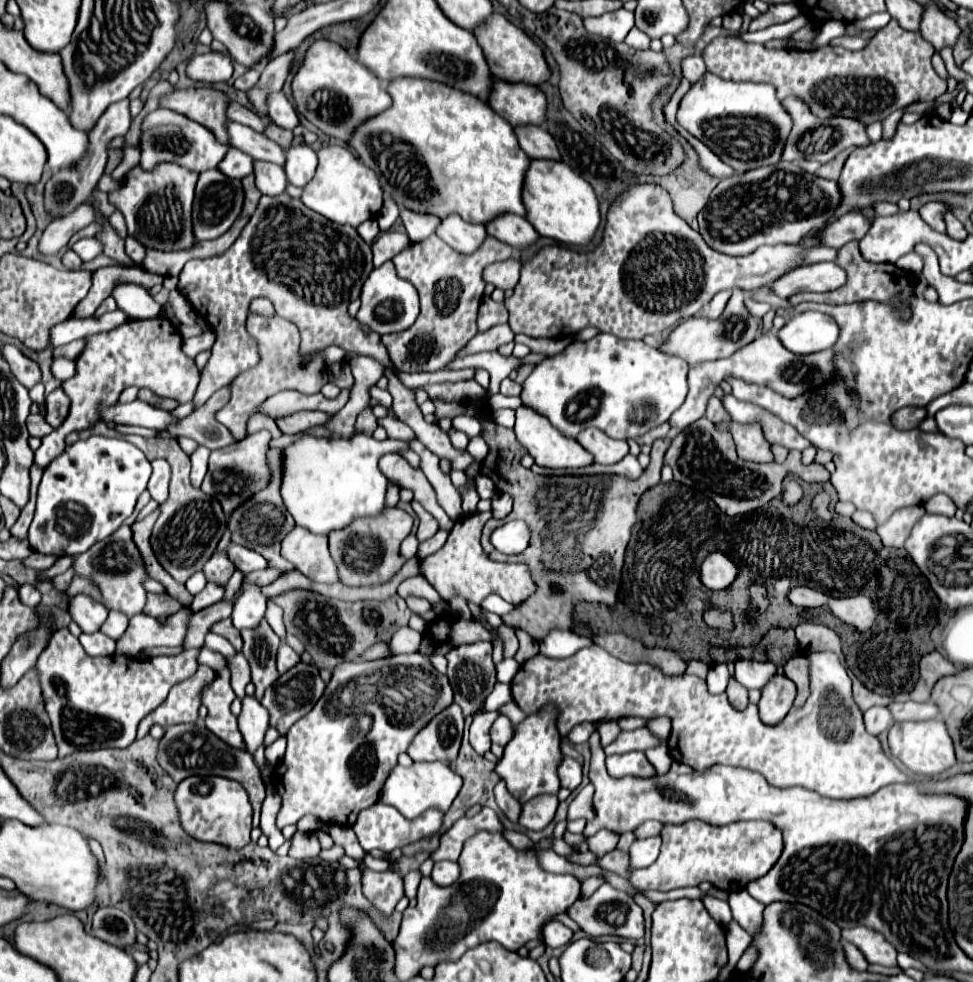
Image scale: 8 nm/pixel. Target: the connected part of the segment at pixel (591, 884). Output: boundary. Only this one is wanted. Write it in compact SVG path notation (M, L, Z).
M590 876L590 878L586 878L584 882L582 882L582 896L588 896L588 894L592 894L600 884L604 884L606 882L606 878L604 876Z

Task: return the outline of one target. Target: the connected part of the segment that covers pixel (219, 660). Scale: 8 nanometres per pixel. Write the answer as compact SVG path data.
M202 646L200 652L198 652L198 664L206 664L212 670L218 670L218 668L224 668L226 662L224 662L224 658L222 658L220 652L214 652L214 650Z

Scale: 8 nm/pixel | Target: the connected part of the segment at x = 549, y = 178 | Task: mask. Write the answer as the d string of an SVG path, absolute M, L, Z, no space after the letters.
M530 160L522 200L524 208L528 208L528 216L524 218L534 224L536 232L564 244L588 244L600 224L598 200L592 186L562 160Z

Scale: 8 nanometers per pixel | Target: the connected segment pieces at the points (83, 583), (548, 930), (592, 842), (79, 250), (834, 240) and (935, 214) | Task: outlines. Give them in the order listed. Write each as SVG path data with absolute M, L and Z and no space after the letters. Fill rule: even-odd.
M74 576L74 578L72 578L72 582L70 582L70 586L66 588L66 592L64 592L64 594L66 594L66 596L88 594L88 596L92 596L92 598L96 598L96 600L100 600L100 602L102 602L102 594L100 594L98 586L96 586L92 580L84 578L84 576Z
M550 922L544 928L544 942L548 948L562 948L572 940L572 930L560 922Z
M600 830L596 832L596 836L588 838L588 850L594 852L596 858L602 858L603 855L616 848L619 841L619 835L608 830Z
M84 238L84 240L78 240L72 246L72 250L82 258L82 262L88 262L88 260L96 258L98 254L102 254L102 244L96 238Z
M848 212L824 226L824 246L840 248L850 240L860 240L872 222L868 222L862 214Z
M926 202L920 208L920 216L926 224L930 224L930 228L934 228L936 232L944 232L946 224L944 224L944 216L952 212L952 208L944 202Z

